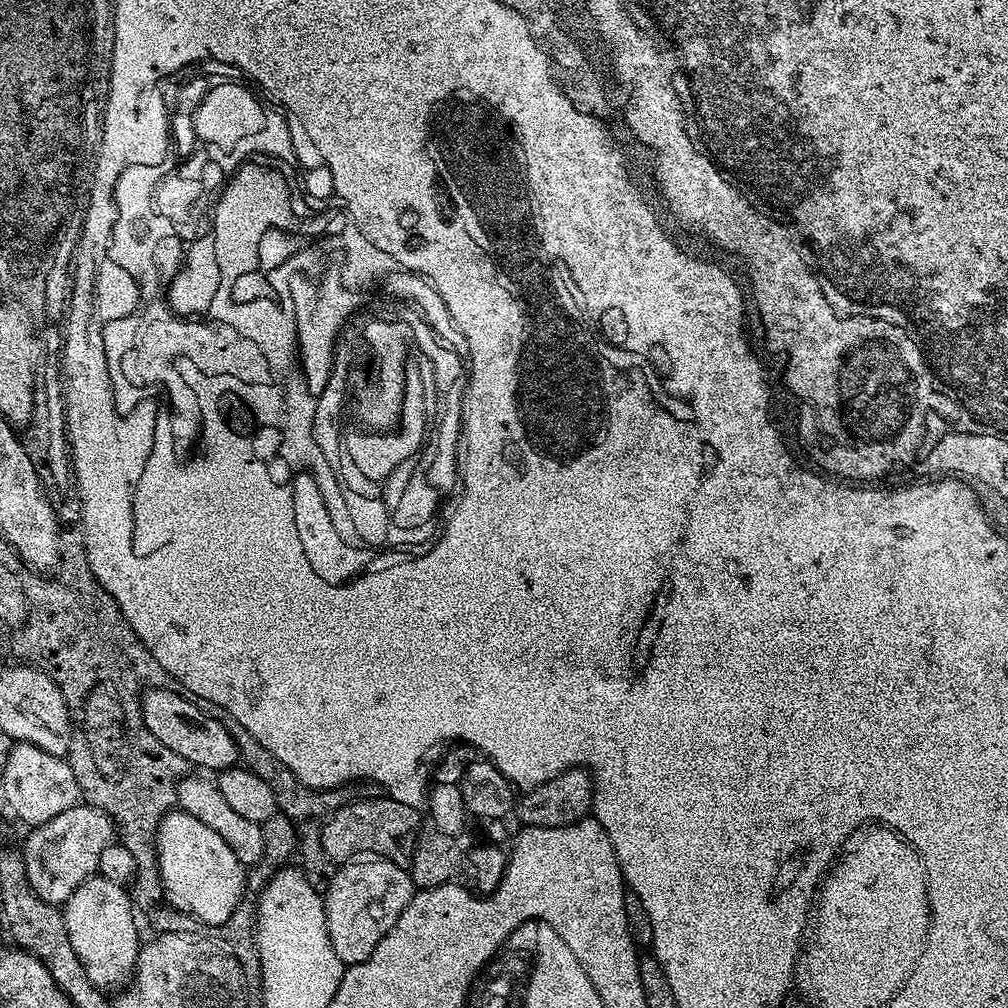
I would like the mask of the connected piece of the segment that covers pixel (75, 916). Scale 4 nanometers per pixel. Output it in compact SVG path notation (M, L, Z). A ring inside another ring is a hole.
M99 874L90 877L70 898L62 905L64 921L66 922L66 934L70 934L70 946L74 946L74 954L82 962L90 982L95 988L120 990L131 981L136 970L136 959L142 947L142 941L135 932L133 915L131 914L133 902L129 889L123 884L115 884Z

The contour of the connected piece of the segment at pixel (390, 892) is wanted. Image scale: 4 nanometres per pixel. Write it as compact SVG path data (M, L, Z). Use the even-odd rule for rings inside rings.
M360 858L337 867L330 886L322 893L330 946L345 966L366 962L374 946L398 922L398 914L412 900L414 885L411 875L401 865L379 858Z

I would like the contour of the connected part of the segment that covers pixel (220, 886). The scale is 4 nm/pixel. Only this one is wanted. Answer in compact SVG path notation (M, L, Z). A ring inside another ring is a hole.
M179 810L168 811L161 818L155 841L163 899L175 911L177 908L204 924L218 926L226 922L246 891L246 868L234 858L234 850L206 822L198 822L194 814Z

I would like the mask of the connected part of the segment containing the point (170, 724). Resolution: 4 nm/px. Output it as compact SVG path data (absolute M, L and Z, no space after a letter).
M152 688L148 693L145 691L141 695L140 710L147 730L150 730L167 749L181 755L197 769L223 770L233 767L238 760L236 741L226 730L226 726L215 720L195 699L189 698L183 691L175 691L171 692L168 688Z

